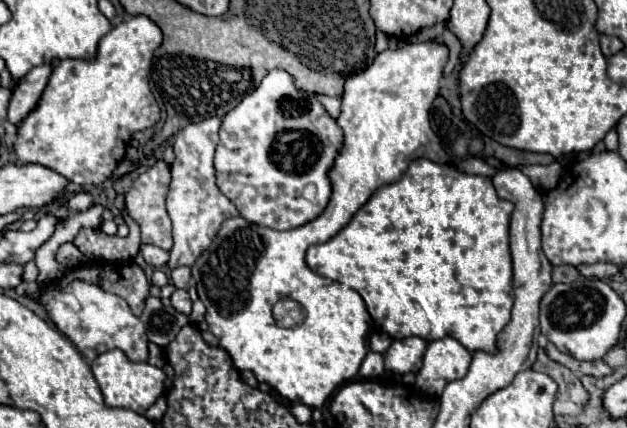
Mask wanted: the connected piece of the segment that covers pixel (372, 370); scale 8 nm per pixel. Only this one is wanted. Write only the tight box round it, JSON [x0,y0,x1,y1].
[359,352,383,378]

